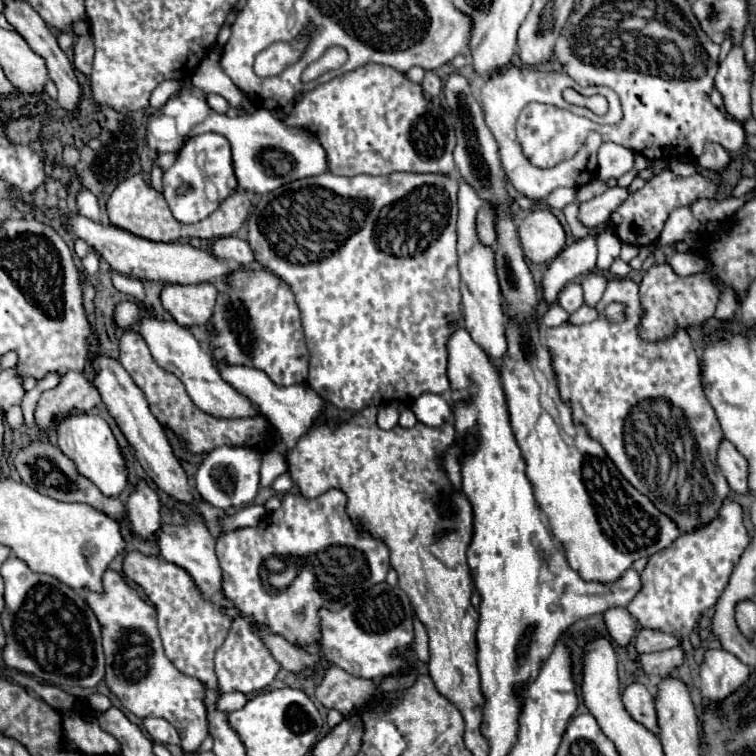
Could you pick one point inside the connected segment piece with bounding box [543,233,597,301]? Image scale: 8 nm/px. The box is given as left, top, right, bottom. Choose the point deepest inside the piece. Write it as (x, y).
(579, 257)

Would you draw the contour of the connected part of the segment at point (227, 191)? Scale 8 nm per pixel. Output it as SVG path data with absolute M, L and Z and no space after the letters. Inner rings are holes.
M201 133L189 139L181 147L173 167L163 175L163 195L175 219L181 223L199 223L207 219L227 197L231 197L237 191L239 191L239 183L231 159L231 143L219 133ZM181 181L187 181L193 189L183 197L177 197L175 189Z

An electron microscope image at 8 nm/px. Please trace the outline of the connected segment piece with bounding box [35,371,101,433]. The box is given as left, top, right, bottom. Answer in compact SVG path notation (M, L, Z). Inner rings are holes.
M69 371L63 375L61 383L45 391L35 407L35 423L39 431L49 433L53 423L69 417L73 413L87 413L101 402L101 397L92 384L81 373Z

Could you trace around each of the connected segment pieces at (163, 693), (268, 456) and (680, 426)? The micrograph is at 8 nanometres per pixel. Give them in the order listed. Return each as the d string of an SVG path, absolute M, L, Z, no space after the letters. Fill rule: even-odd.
M113 569L103 573L103 593L91 589L81 589L81 593L101 625L103 653L107 661L105 683L109 691L137 717L167 719L181 735L181 749L197 751L207 737L207 687L201 679L181 673L167 659L157 629L157 609L143 601L137 591L127 585L123 575Z
M217 363L221 377L231 383L241 395L245 395L247 399L253 401L253 405L267 417L267 421L273 425L273 429L277 431L279 439L275 441L275 445L263 453L263 463L261 463L261 487L269 487L277 475L281 475L281 471L287 471L287 453L297 445L297 441L307 435L315 423L321 421L323 417L323 409L325 409L325 401L309 387L309 385L291 385L291 387L275 387L271 383L271 379L253 367L243 367L243 365L235 365L235 367L227 367Z
M611 279L597 303L597 313L599 317L595 321L579 327L563 323L559 327L545 329L543 345L549 349L553 359L551 365L561 401L571 407L573 421L583 425L589 437L603 445L609 459L639 493L647 495L659 511L679 525L681 531L693 531L697 525L705 525L717 515L729 493L729 485L715 461L723 433L717 415L703 393L701 367L695 347L683 329L677 331L673 339L659 343L645 343L639 339L639 285L631 279ZM611 303L623 305L625 319L621 323L611 323L605 317L605 309Z

